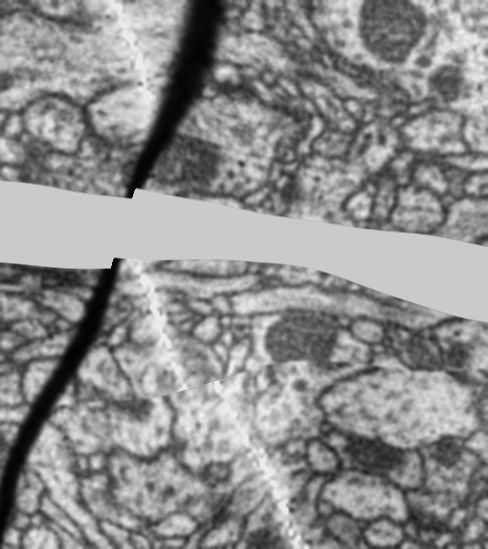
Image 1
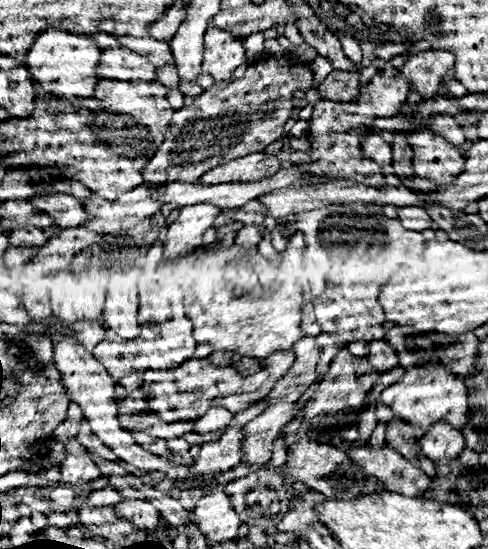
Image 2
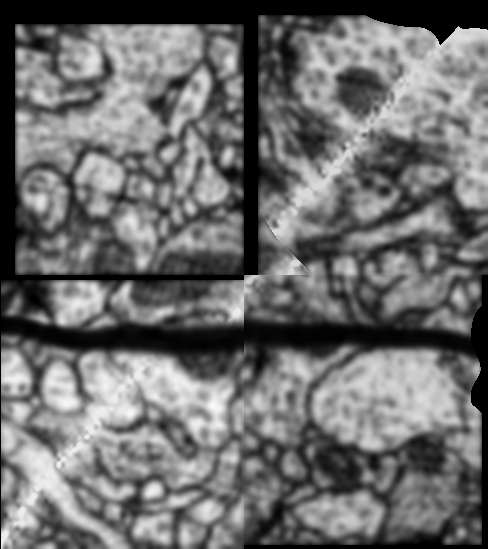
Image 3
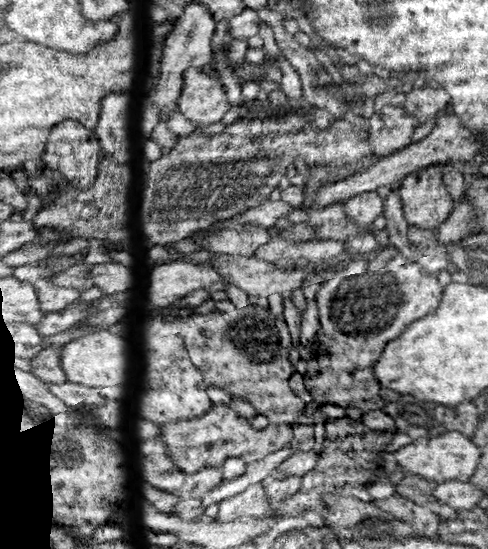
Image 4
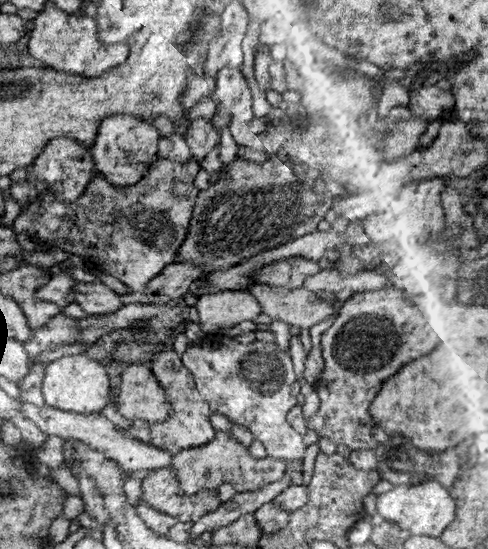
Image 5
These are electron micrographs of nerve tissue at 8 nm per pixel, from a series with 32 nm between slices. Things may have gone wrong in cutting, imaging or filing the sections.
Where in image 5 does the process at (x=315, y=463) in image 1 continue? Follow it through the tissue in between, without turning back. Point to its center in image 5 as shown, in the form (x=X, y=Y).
(x=363, y=460)

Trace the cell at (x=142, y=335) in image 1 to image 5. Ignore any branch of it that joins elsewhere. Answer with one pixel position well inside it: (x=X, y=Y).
(x=218, y=312)

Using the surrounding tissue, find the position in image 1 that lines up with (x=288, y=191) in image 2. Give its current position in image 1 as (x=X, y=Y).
(x=251, y=293)

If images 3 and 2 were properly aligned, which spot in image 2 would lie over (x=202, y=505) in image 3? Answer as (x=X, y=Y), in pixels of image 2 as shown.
(x=274, y=410)

